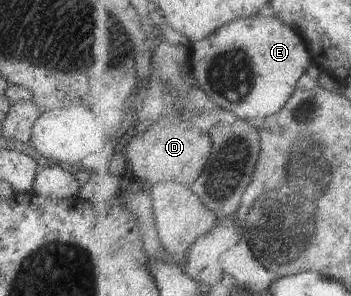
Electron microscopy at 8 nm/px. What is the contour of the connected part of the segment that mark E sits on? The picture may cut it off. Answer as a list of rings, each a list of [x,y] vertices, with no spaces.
[[[239,18],[208,39],[190,45],[194,76],[199,87],[219,107],[231,109],[243,120],[267,119],[285,107],[295,93],[297,81],[313,65],[305,41],[280,19]]]

